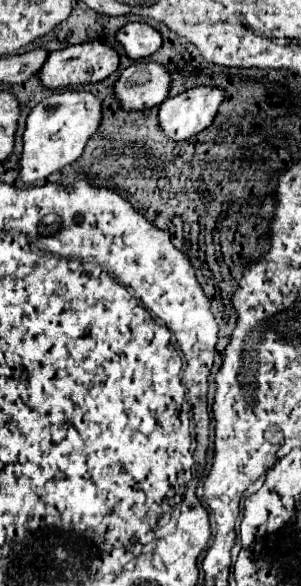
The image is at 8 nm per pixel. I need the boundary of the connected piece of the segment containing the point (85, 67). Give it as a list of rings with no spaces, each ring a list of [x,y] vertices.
[[[86,42],[86,44],[74,44],[74,46],[66,46],[64,50],[50,52],[42,68],[36,72],[36,78],[44,88],[58,90],[64,86],[84,86],[90,82],[100,82],[108,78],[116,68],[118,68],[118,54],[110,46],[102,42]]]

